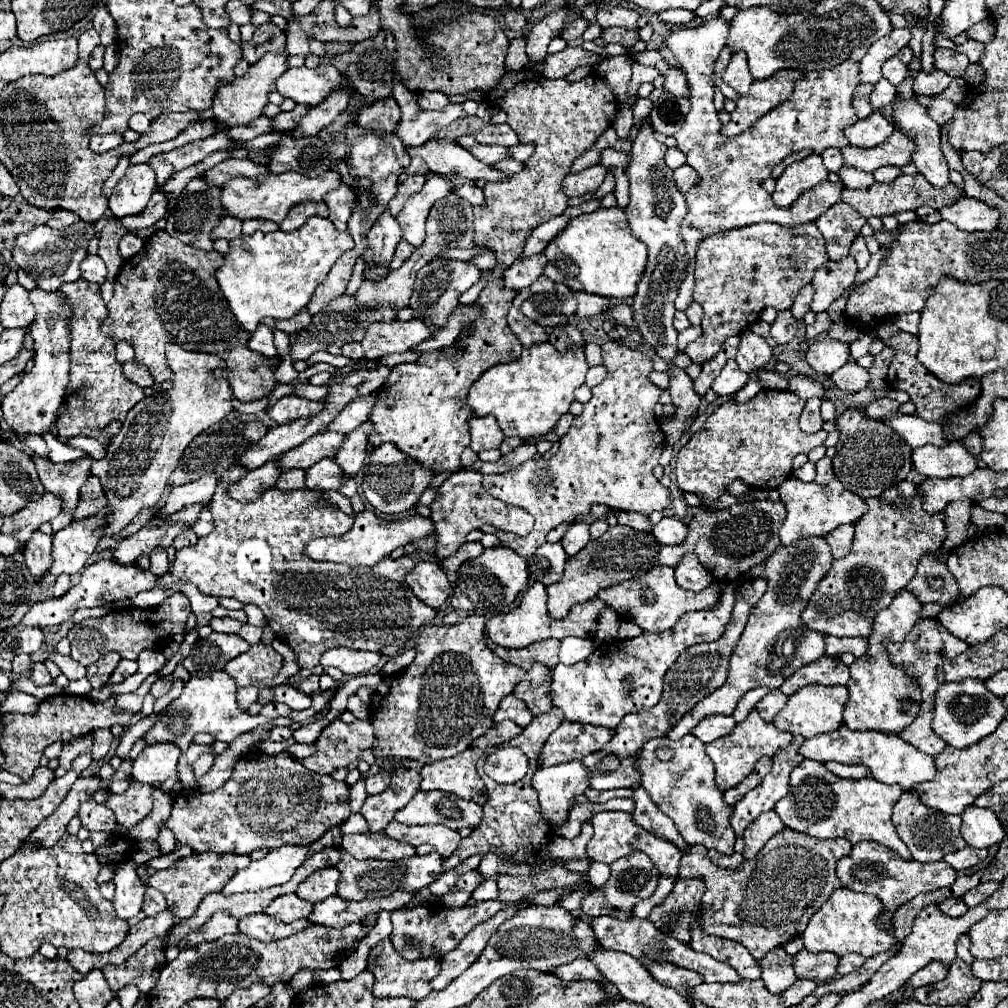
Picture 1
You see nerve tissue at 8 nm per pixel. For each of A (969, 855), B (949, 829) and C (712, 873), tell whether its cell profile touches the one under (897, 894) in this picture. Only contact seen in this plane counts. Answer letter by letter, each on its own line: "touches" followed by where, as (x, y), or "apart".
A: touches (948, 864)
B: touches (926, 862)
C: touches (836, 864)

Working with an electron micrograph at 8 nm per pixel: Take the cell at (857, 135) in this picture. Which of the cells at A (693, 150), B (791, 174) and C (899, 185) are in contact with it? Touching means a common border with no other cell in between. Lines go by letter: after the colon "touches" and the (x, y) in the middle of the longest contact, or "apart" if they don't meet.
A: touches (844, 130)
B: apart
C: apart

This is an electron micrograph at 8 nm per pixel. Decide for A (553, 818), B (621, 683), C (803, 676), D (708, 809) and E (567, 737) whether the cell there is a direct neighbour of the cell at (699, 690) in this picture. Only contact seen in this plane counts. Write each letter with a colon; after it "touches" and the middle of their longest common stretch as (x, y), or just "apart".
A: touches (588, 771)
B: touches (678, 657)
C: apart
D: touches (639, 756)
E: touches (602, 746)

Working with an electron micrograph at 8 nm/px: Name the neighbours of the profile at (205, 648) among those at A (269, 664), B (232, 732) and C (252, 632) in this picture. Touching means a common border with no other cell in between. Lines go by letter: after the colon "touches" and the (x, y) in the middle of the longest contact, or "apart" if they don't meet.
A: touches (235, 657)
B: touches (207, 675)
C: touches (243, 638)

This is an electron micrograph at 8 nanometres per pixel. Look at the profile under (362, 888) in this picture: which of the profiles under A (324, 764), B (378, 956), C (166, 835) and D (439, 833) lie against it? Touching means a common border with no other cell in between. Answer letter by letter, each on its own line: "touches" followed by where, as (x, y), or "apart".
A: apart
B: apart
C: apart
D: touches (439, 853)

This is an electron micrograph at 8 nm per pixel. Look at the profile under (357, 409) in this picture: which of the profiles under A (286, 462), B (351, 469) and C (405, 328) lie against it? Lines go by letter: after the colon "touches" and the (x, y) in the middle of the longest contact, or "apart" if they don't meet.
A: touches (337, 431)
B: touches (357, 427)
C: apart

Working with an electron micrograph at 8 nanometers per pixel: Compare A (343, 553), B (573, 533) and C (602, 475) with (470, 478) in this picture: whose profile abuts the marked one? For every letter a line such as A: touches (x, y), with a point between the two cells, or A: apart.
A: touches (434, 524)
B: apart
C: touches (509, 504)

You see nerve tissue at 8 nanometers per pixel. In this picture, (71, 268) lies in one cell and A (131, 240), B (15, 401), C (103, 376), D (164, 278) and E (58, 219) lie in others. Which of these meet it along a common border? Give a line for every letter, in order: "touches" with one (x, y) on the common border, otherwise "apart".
A: apart
B: touches (45, 289)
C: touches (68, 282)
D: apart
E: touches (64, 228)

